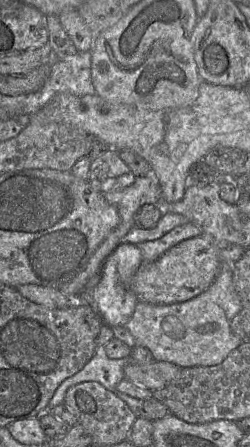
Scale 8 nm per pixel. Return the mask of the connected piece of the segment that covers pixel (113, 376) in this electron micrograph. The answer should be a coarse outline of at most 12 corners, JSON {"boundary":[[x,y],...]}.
{"boundary":[[103,347],[56,389],[44,414],[64,402],[67,390],[95,381],[117,395],[131,358],[110,359]]}

